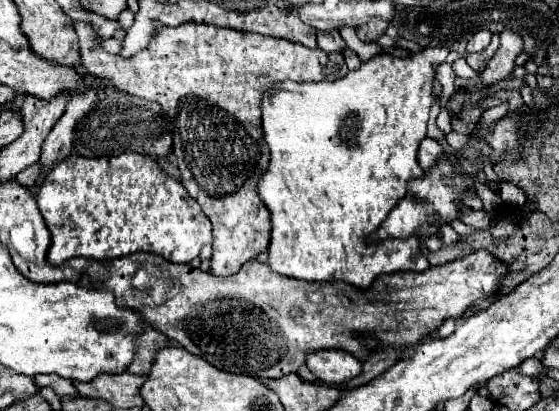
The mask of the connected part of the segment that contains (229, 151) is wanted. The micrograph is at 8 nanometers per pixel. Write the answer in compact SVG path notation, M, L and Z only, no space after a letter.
M76 23L76 33L82 49L82 65L98 79L110 81L116 89L136 97L160 103L166 115L174 121L174 157L178 161L182 185L194 197L214 227L214 251L210 271L218 277L234 275L238 269L268 249L270 243L270 211L258 197L258 179L268 169L270 151L262 135L262 95L282 81L322 81L326 77L340 79L348 73L342 53L324 53L322 49L308 49L302 43L288 39L264 37L246 31L234 31L216 25L186 23L180 27L158 25L158 35L148 49L136 57L122 59L110 55L100 47L88 23Z

